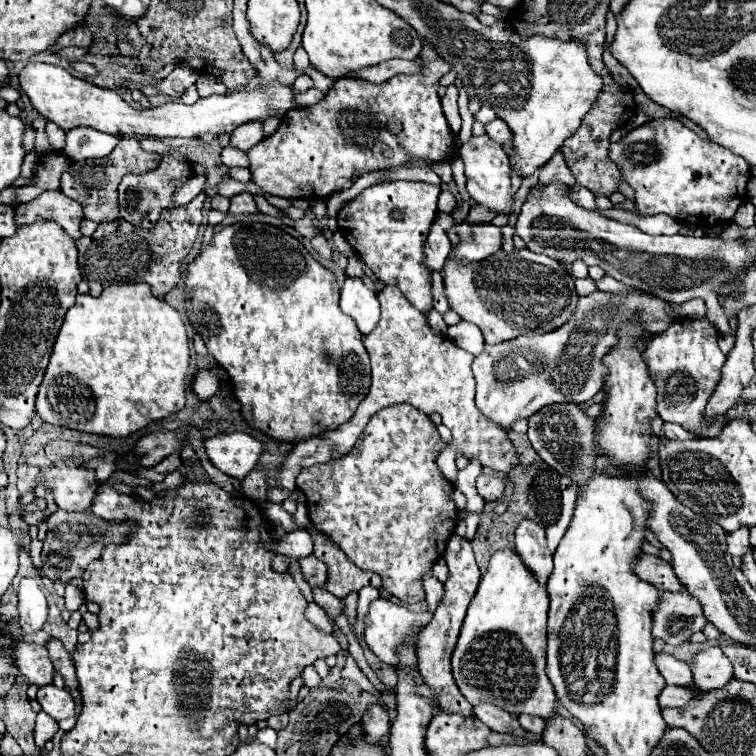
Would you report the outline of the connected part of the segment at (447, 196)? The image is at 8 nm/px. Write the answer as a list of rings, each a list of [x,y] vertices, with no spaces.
[[[441,190],[441,194],[439,194],[439,202],[437,202],[439,212],[447,212],[447,214],[451,214],[455,206],[457,206],[455,196],[453,196],[449,190]]]

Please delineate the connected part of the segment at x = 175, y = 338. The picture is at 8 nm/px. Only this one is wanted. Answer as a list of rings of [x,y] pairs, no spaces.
[[[147,284],[105,286],[99,296],[77,294],[53,346],[37,394],[37,414],[55,426],[125,438],[147,424],[183,410],[189,370],[189,344],[179,312],[151,294]]]

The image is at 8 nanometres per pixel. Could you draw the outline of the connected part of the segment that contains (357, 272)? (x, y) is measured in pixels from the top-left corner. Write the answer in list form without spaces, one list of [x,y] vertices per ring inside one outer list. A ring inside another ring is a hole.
[[[356,252],[348,257],[347,268],[345,268],[345,276],[361,277],[363,276],[363,270],[361,270],[362,261],[360,256]]]

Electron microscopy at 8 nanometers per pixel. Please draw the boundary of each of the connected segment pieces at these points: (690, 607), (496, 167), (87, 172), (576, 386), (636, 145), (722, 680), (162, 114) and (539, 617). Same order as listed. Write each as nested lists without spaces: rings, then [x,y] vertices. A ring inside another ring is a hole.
[[[661,592],[657,608],[651,614],[653,614],[653,630],[651,630],[651,634],[653,634],[653,638],[661,638],[665,644],[683,644],[683,642],[689,640],[689,636],[693,632],[703,630],[703,626],[707,624],[701,604],[687,592],[677,592],[677,594]]]
[[[471,136],[459,148],[459,158],[465,164],[469,196],[477,204],[499,210],[499,214],[509,214],[511,212],[511,164],[501,144],[493,142],[489,136]]]
[[[123,136],[119,144],[113,148],[113,152],[107,158],[97,158],[97,160],[83,160],[83,162],[73,162],[67,172],[61,176],[61,192],[75,202],[83,204],[83,214],[85,218],[93,222],[107,222],[119,218],[117,210],[117,186],[125,174],[143,174],[147,170],[155,170],[159,166],[161,154],[155,152],[145,152],[139,146],[139,140],[135,136]]]
[[[595,290],[579,298],[579,306],[571,316],[571,322],[565,322],[559,330],[537,334],[537,336],[519,336],[519,338],[513,338],[511,342],[501,342],[495,346],[485,344],[485,350],[473,360],[473,374],[477,380],[475,400],[479,410],[485,416],[489,416],[495,424],[509,430],[515,418],[529,418],[535,412],[539,412],[543,406],[549,406],[555,402],[585,404],[603,388],[603,378],[607,374],[607,368],[603,366],[601,358],[607,356],[607,350],[611,350],[611,346],[619,346],[619,326],[625,326],[627,322],[639,324],[641,326],[639,342],[647,342],[653,336],[665,332],[675,322],[675,316],[673,316],[673,310],[669,308],[669,302],[663,302],[653,294],[643,294],[635,290],[629,294],[619,294],[619,292],[611,294],[611,292]]]
[[[651,120],[609,146],[609,158],[635,190],[641,216],[669,214],[683,224],[717,224],[735,216],[741,206],[739,188],[747,188],[749,164],[715,142],[701,140],[679,120]]]
[[[719,646],[699,652],[693,658],[693,680],[701,690],[723,688],[733,678],[733,666]]]
[[[33,62],[23,68],[19,74],[21,90],[29,96],[33,108],[45,116],[47,120],[55,122],[63,130],[73,130],[79,126],[95,128],[105,134],[139,134],[139,136],[155,136],[155,138],[197,138],[201,134],[231,134],[237,126],[251,122],[255,118],[265,118],[269,114],[283,116],[287,110],[295,108],[291,86],[271,84],[267,88],[257,88],[251,92],[229,92],[225,96],[209,96],[197,100],[193,106],[183,102],[169,102],[157,108],[137,110],[129,106],[115,90],[99,88],[87,80],[71,76],[67,70]]]
[[[511,550],[495,552],[469,604],[465,622],[461,626],[461,634],[451,654],[451,670],[453,670],[455,684],[459,686],[461,694],[469,700],[471,706],[475,706],[475,702],[491,702],[515,716],[533,714],[543,720],[551,720],[557,716],[555,690],[545,674],[547,608],[549,608],[547,590],[535,582],[535,576],[519,560],[519,556]]]

